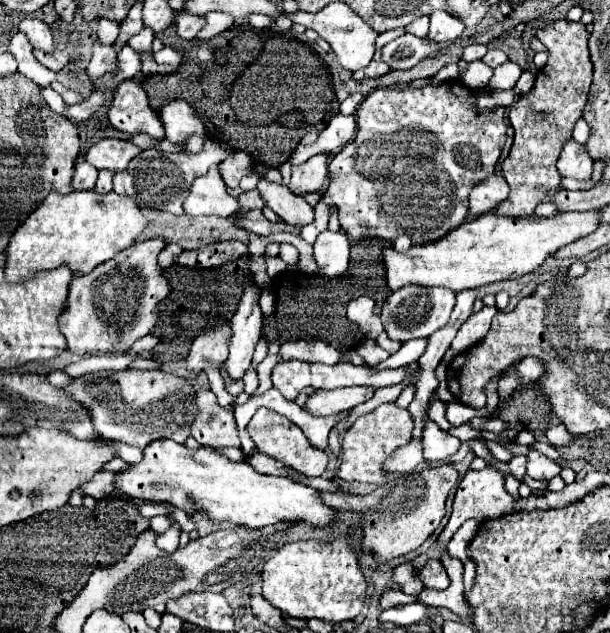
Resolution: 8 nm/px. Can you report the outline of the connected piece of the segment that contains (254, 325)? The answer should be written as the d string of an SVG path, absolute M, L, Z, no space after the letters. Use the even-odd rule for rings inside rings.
M248 282L244 288L244 296L236 314L232 316L232 336L228 344L228 358L224 362L224 370L232 382L242 380L246 370L250 368L250 360L260 340L262 330L262 310L258 306L260 288L254 282Z

